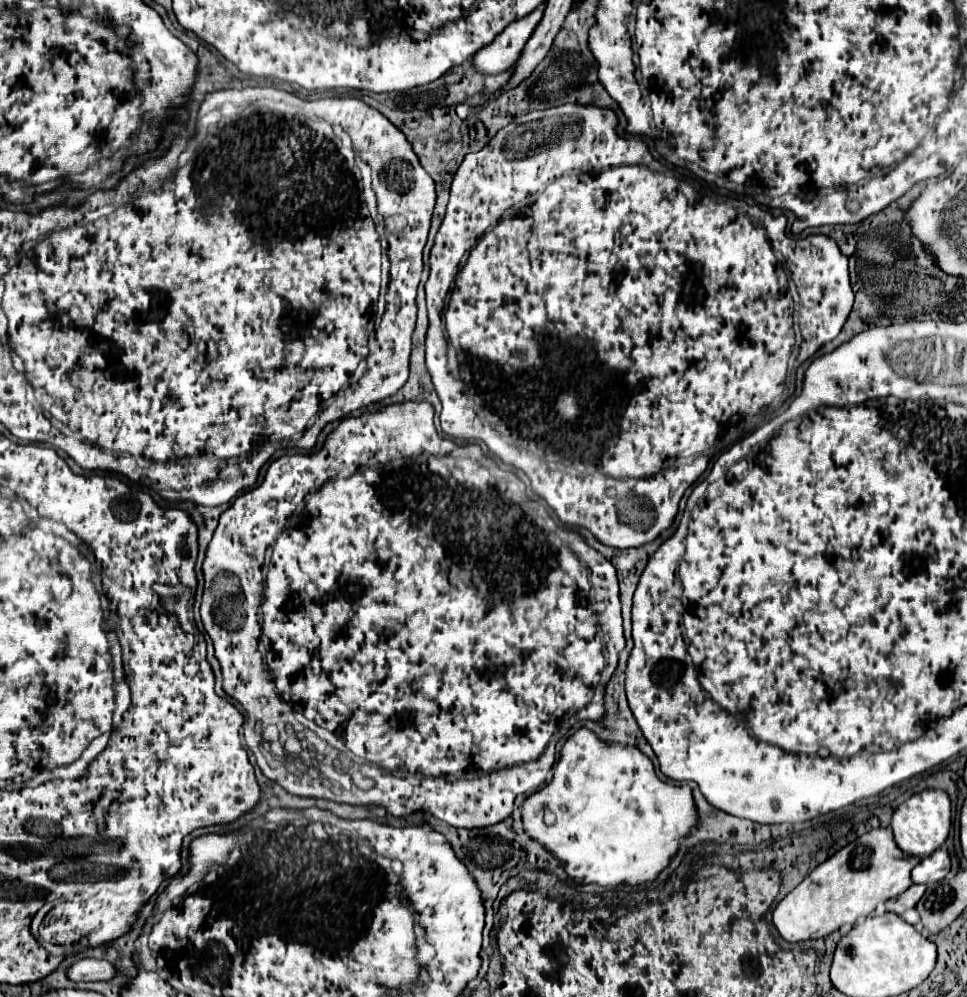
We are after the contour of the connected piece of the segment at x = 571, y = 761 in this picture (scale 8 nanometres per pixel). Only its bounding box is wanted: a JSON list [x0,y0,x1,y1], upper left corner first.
[522,727,700,887]

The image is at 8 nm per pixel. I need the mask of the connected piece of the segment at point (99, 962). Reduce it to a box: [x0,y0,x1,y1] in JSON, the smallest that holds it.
[68,959,114,981]

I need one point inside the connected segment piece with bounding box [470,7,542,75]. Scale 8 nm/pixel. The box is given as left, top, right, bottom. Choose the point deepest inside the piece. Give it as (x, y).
(501, 54)

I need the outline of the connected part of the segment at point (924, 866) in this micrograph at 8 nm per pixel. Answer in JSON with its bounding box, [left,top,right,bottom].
[912,847,950,883]

